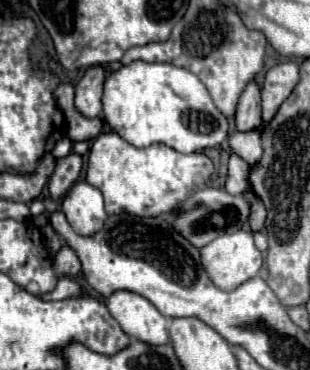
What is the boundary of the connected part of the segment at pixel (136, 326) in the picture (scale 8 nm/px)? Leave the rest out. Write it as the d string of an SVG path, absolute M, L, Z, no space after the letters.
M118 290L108 298L106 306L130 338L144 344L166 344L170 340L168 320L144 296Z

